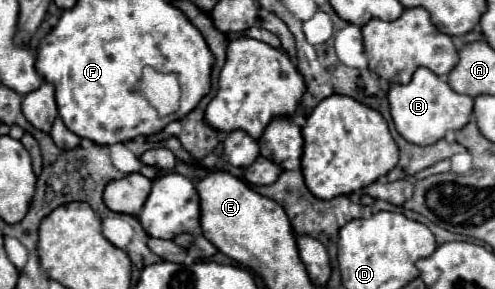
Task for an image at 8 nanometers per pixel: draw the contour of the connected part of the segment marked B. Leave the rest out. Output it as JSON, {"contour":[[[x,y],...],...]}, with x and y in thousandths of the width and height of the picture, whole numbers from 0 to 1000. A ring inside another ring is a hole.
{"contour":[[[842,235],[826,291],[794,291],[782,339],[802,457],[822,491],[846,505],[879,498],[879,484],[891,484],[903,450],[931,450],[947,422],[960,360],[952,332],[915,318],[903,277],[875,256],[867,235]]]}

